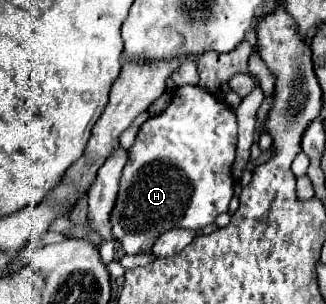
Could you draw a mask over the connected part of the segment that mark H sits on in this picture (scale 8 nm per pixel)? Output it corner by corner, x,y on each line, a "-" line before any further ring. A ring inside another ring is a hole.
182,85
182,87
178,87
178,89
174,91
174,97
172,97
170,105
168,105
160,115
154,115
154,117
150,117
148,121
142,123
142,127
140,127
140,131
138,131
138,135
136,135
136,141
134,141
134,145
130,147
128,163
126,163
126,167
122,169
116,205
114,205
114,209
112,209
112,213
110,213
112,235
114,235
114,239
118,239
118,241
122,243
122,247
124,247
126,253
138,255
138,253
150,251
150,249
152,249
152,243
154,243
162,233
174,229
176,223
178,223
180,229
200,231
202,227
214,223
216,215
228,211
228,203
230,203
230,199
232,199
232,195
234,195
234,177
232,177
230,169
232,169
232,163
234,163
234,151
236,151
236,131
238,131
238,125
236,125
236,115
234,115
234,111
232,111
226,103
222,103
214,93
210,93
208,89
204,89
204,87
200,87
200,85

